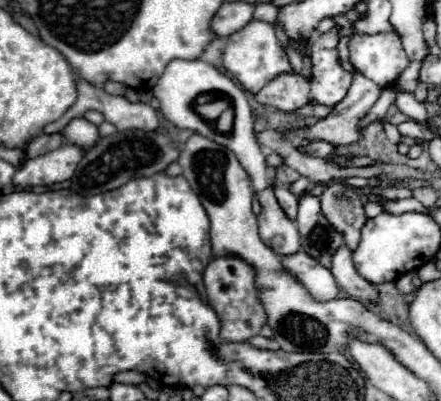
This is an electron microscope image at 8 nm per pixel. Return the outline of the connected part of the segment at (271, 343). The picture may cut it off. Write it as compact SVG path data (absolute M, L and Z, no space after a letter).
M263 335L251 337L249 343L255 345L255 347L259 347L259 349L279 349L279 343L275 339L269 339L269 337L263 337Z

